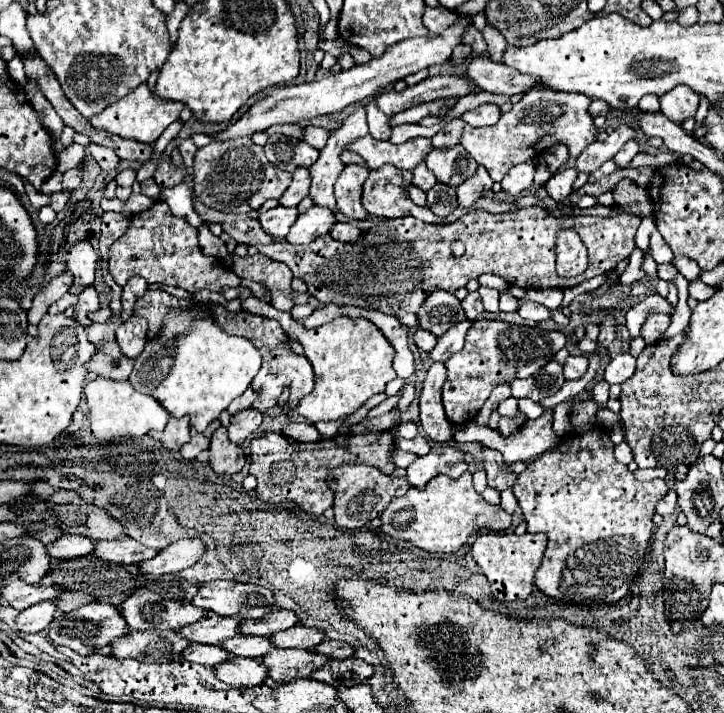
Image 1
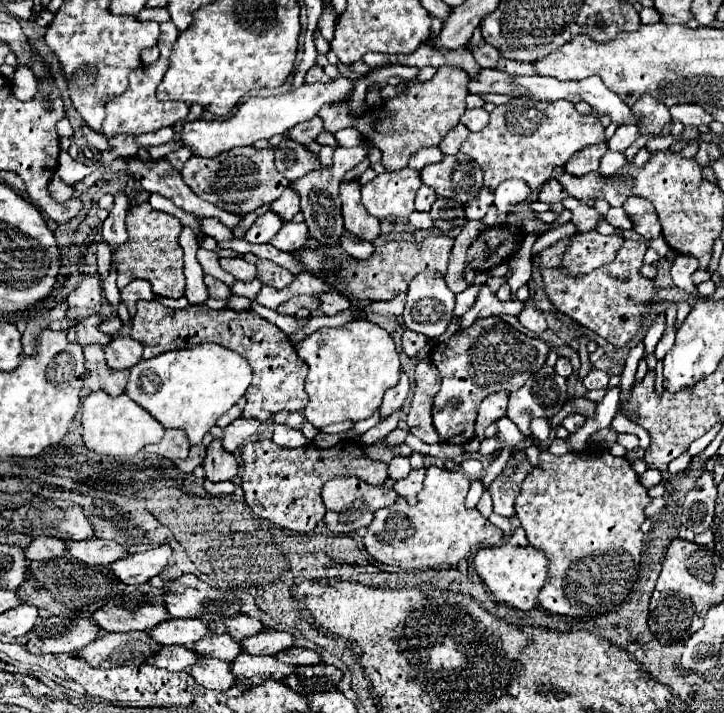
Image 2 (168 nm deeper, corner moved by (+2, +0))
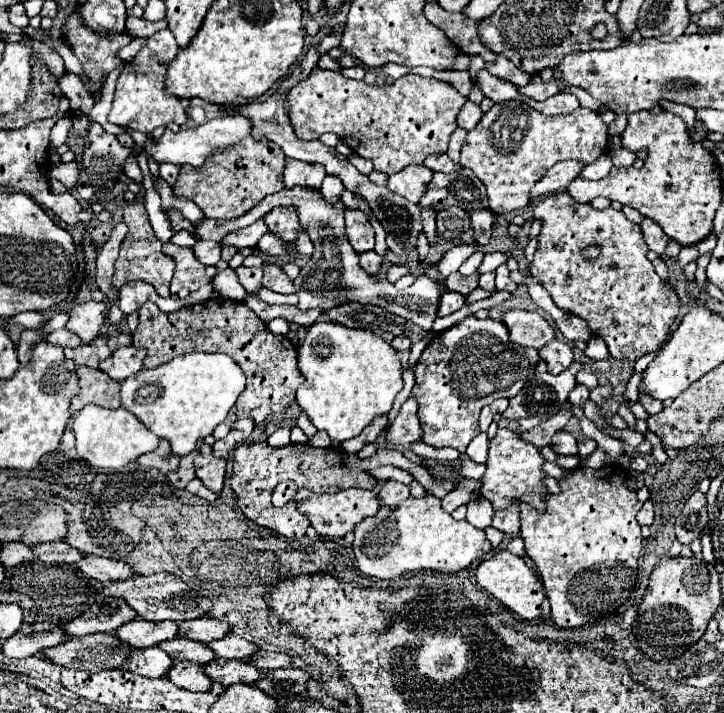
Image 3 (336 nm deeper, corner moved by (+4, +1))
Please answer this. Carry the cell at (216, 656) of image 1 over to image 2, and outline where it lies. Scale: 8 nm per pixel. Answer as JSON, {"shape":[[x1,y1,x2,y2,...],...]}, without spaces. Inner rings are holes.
{"shape":[[165,646,155,656,155,666,177,672,177,670,189,670,197,660,199,660,199,654,185,646]]}

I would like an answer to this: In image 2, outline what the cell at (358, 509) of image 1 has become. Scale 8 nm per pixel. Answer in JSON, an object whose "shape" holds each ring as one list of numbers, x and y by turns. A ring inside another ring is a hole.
{"shape":[[335,476,335,478,327,480,323,486,323,502,327,506,327,514,325,514,323,522,327,524,327,528,333,534,351,534,363,526,369,526,373,520,373,514,379,508,391,506,397,498,399,496,393,488,373,486,373,484,367,484,353,476]]}

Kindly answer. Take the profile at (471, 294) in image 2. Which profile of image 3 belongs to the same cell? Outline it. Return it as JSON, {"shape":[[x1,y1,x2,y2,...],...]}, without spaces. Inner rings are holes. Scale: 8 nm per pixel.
{"shape":[[447,291,439,297,439,309,437,309,437,315,439,317,445,317,445,315,451,315,455,313,457,309,461,309,465,303,465,297,461,293,453,293,453,291]]}

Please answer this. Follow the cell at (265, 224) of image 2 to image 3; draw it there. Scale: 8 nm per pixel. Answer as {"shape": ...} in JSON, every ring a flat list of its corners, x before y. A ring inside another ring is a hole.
{"shape":[[263,219,255,221,253,225,249,227,243,227,239,231,233,231,229,235,223,237,223,245,231,245,231,247,237,247,237,249,243,249,243,247,255,247,255,243,267,233,267,225,263,223]]}

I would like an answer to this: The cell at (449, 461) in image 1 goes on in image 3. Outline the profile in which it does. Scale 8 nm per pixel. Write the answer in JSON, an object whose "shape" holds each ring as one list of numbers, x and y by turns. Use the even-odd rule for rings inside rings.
{"shape":[[387,481,381,491,379,491,379,501,381,505,387,505,387,507,397,507,401,501,405,501,409,497,409,487,403,485,403,483,397,483,397,481]]}

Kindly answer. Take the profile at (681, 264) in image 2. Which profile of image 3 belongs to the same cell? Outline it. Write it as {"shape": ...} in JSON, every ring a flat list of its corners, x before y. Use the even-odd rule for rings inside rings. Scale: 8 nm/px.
{"shape":[[687,245,687,247,683,247,683,249,681,249,681,253,679,253,677,261,679,261,679,265,681,265,681,267,685,267,687,263,695,261,697,257,699,257,699,251,697,251,697,245]]}

